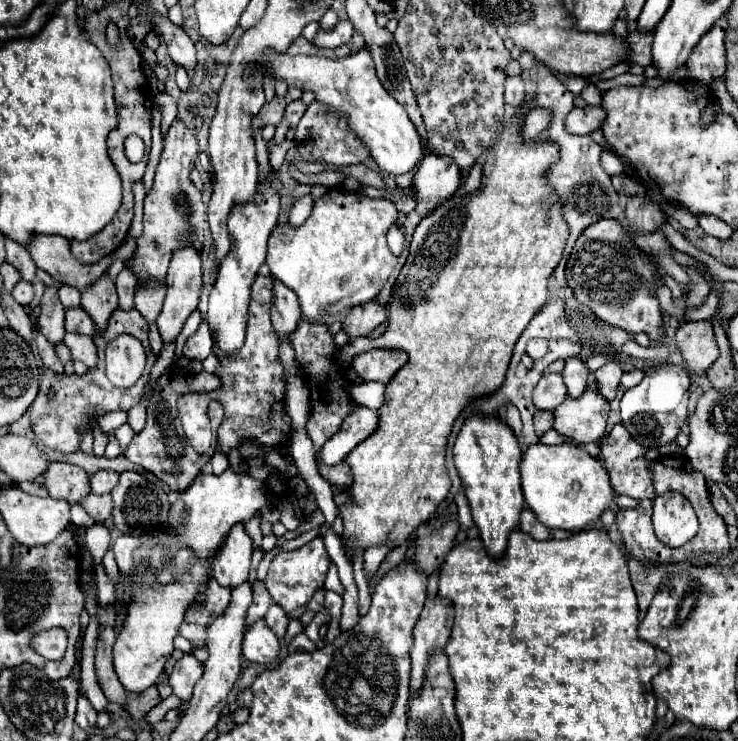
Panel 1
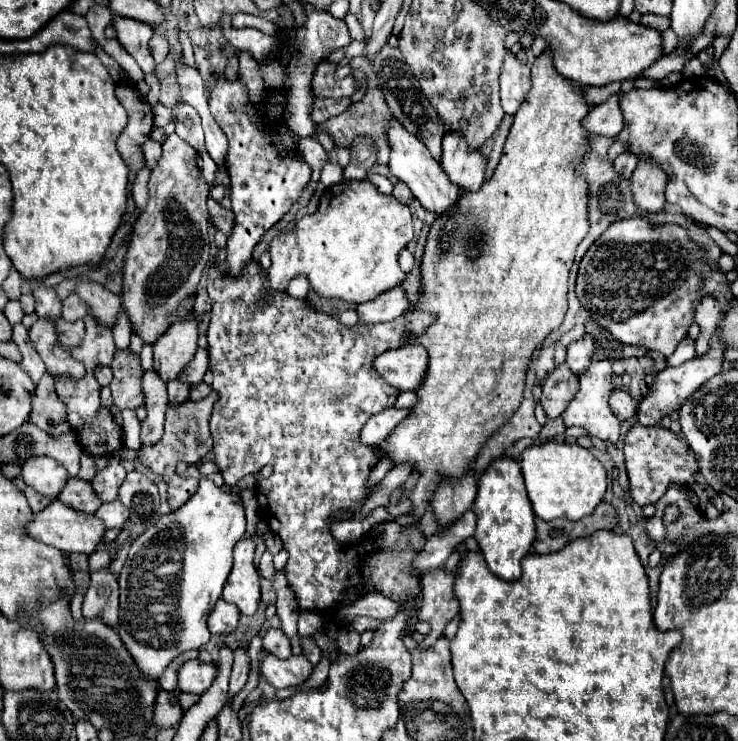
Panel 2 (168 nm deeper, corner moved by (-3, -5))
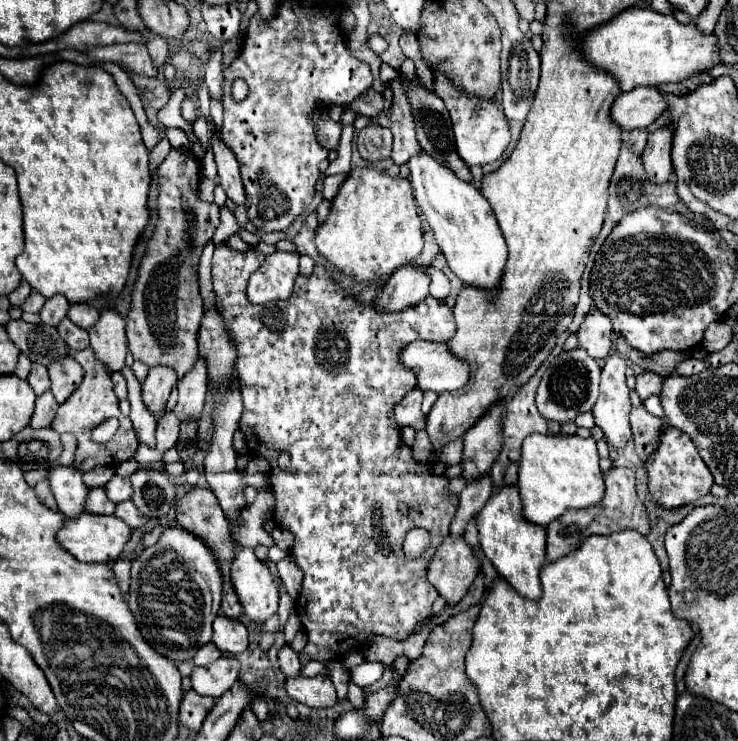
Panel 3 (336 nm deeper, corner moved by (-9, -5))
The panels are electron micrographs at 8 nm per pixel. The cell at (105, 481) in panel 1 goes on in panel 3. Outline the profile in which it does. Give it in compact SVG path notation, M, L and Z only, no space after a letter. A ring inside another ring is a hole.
M115 473L115 475L111 477L111 481L105 485L105 491L107 491L107 497L109 497L113 503L127 501L127 499L131 499L131 495L133 495L129 477L121 477L121 475L117 475L117 473Z

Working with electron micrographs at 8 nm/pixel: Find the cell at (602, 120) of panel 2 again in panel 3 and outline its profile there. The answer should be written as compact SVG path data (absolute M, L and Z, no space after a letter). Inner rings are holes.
M635 87L629 93L617 95L611 105L611 121L623 131L649 127L665 111L663 95L653 87Z

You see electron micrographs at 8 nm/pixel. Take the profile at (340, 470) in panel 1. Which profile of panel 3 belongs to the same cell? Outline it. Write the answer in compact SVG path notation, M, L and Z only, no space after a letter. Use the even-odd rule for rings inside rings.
M217 245L215 247L215 255L213 255L213 289L217 295L217 307L223 315L223 323L227 333L231 335L231 343L237 351L237 359L235 359L235 371L237 371L237 383L239 383L239 391L243 395L243 415L239 421L239 431L245 435L247 445L253 445L253 453L265 461L269 461L271 465L271 473L269 473L269 483L271 483L271 493L275 497L275 511L273 511L273 521L277 527L283 527L287 531L293 533L295 537L295 545L293 545L293 559L295 563L301 567L303 571L303 589L301 595L297 599L297 611L301 615L303 627L307 631L309 643L307 649L303 649L299 653L301 661L305 663L307 657L309 659L317 659L317 661L329 661L335 657L345 655L349 649L353 649L355 643L363 643L373 635L387 635L393 639L407 639L415 625L419 621L423 621L425 617L431 615L431 605L437 599L437 591L431 587L431 583L427 581L427 567L433 559L435 549L443 543L443 539L449 535L449 523L451 523L451 515L455 515L455 497L447 497L447 479L445 477L435 477L431 475L431 465L417 465L411 457L411 449L405 447L401 443L401 433L399 427L395 427L395 423L391 423L391 411L395 407L395 403L399 403L411 389L415 389L417 381L415 381L415 373L405 369L399 363L397 351L401 347L405 347L407 343L415 341L415 339L451 339L451 335L455 333L455 321L453 321L453 311L443 305L439 299L435 297L427 297L423 303L419 303L419 307L413 307L411 311L403 311L399 315L379 315L373 311L371 305L361 307L357 305L357 297L351 295L349 291L341 289L339 285L335 285L331 281L331 277L327 275L327 271L317 265L313 269L313 273L309 277L299 275L295 281L295 291L291 295L291 299L283 301L283 303L271 303L271 305L253 305L247 299L247 281L251 277L251 271L255 271L261 263L263 263L263 255L257 251L231 251L227 245ZM281 451L287 451L291 455L291 463L287 469L279 469L277 467L277 455ZM405 501L411 505L409 517L403 517L397 511L397 503ZM413 527L425 527L431 533L431 547L427 549L427 553L419 559L407 559L401 545L405 539L405 533Z

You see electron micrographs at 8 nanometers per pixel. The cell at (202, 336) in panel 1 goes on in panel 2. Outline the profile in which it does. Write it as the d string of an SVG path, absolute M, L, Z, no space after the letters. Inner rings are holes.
M197 349L193 361L185 367L185 371L181 373L179 381L187 383L187 385L197 385L203 381L203 375L207 371L207 365L209 365L209 357L207 357L207 351L205 349Z

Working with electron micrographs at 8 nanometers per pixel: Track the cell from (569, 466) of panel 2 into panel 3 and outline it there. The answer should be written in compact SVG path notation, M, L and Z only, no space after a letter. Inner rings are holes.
M529 435L521 449L517 485L523 499L525 517L543 527L569 509L591 509L599 505L605 493L605 481L599 467L595 439L583 439L577 435Z

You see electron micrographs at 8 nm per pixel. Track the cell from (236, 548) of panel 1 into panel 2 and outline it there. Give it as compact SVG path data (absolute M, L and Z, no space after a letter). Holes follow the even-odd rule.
M245 537L233 549L233 569L223 587L223 599L235 603L243 615L253 615L261 603L259 573L253 559L255 541Z

